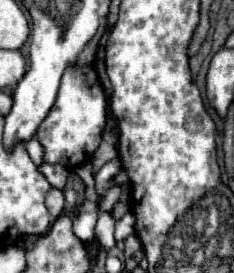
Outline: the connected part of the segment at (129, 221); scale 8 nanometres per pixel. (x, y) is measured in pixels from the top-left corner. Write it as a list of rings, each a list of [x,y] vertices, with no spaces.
[[[127,212],[121,220],[115,222],[115,240],[125,240],[133,232],[135,232],[135,216]]]

